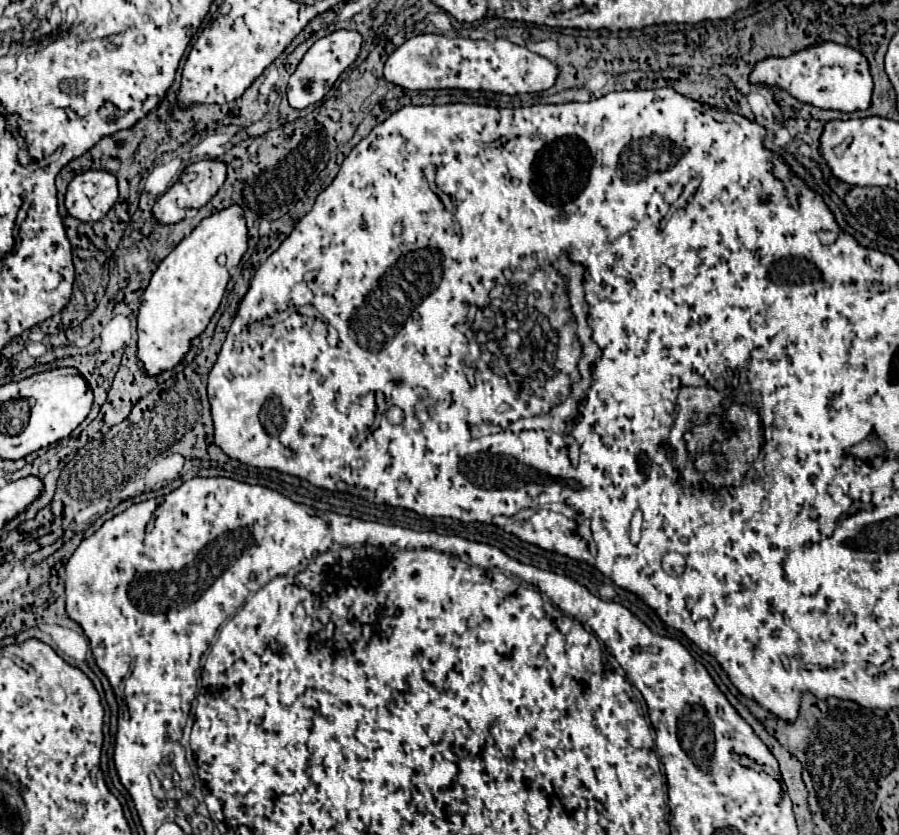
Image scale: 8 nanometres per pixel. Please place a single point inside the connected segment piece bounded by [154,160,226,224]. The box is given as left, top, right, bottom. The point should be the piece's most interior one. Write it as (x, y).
(201, 180)

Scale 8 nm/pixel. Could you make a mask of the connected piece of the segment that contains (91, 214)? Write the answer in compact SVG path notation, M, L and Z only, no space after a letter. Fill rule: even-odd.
M88 170L68 184L64 206L70 216L82 222L96 222L106 216L116 198L116 178L104 170Z

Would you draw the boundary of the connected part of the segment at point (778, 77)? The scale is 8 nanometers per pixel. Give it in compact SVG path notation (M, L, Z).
M830 40L792 52L786 58L768 56L754 64L748 80L750 84L778 86L796 100L824 110L856 112L866 110L871 105L873 80L864 54L860 54L850 46L836 44Z

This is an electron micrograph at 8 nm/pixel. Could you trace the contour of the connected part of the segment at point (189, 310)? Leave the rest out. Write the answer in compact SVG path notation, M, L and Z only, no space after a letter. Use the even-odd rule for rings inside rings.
M232 204L220 212L214 212L212 216L204 218L186 238L180 240L180 244L158 264L156 272L150 278L148 288L142 294L142 302L140 302L140 312L138 312L138 360L144 364L144 372L146 374L160 374L164 370L174 368L184 354L190 350L190 340L194 340L196 336L202 334L202 330L206 330L212 314L218 310L226 284L230 280L230 272L228 268L238 266L238 262L242 260L244 252L248 248L246 242L246 220L244 220L244 212L238 204ZM224 254L226 256L226 264L220 266L216 262L216 258Z

